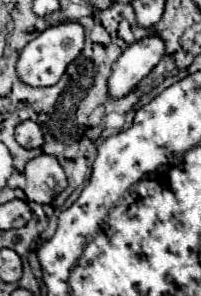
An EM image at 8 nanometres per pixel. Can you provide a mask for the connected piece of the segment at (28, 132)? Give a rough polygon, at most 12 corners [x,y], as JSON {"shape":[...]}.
{"shape":[[34,120],[16,128],[16,142],[24,148],[40,148],[44,136]]}

